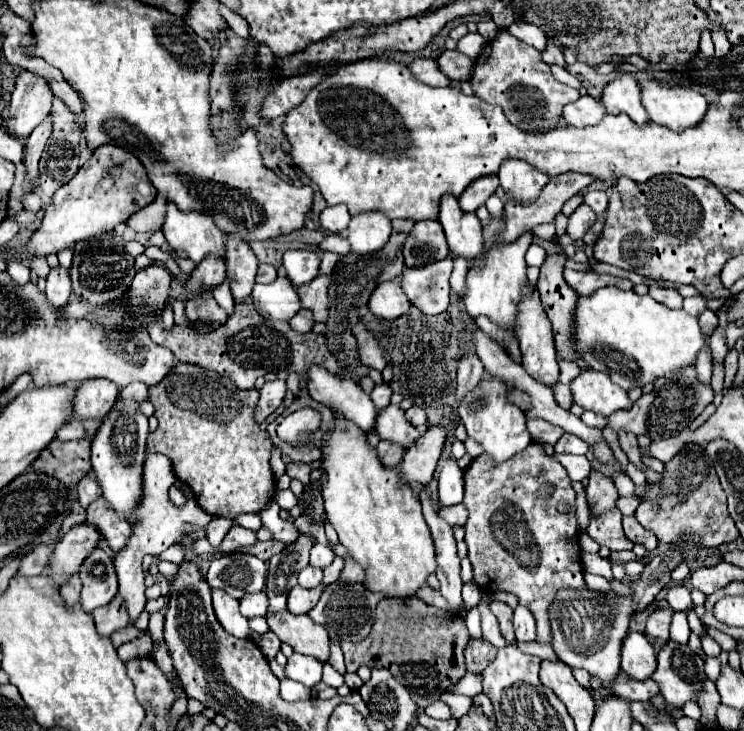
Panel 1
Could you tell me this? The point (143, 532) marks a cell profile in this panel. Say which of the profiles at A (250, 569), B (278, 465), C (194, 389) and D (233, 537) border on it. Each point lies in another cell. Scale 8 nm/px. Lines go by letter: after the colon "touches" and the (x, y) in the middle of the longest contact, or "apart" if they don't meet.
A: apart
B: apart
C: touches (168, 459)
D: apart

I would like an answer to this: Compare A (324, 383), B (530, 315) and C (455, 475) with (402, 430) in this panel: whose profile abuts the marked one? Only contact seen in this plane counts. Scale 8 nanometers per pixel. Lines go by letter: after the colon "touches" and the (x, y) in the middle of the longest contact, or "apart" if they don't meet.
A: touches (375, 419)
B: apart
C: apart

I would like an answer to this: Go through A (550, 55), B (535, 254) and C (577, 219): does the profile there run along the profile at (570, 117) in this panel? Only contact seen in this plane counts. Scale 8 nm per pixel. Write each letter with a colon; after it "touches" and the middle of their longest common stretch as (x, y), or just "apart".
A: apart
B: apart
C: apart

